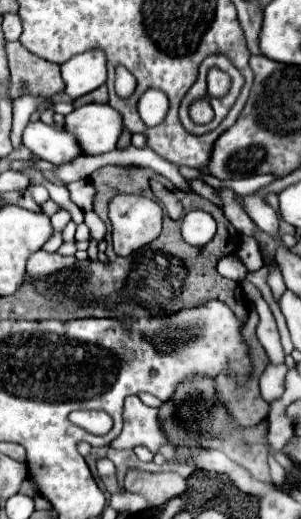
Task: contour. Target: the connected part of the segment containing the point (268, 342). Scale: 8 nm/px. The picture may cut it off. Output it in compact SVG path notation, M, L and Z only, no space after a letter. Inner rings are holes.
M242 281L242 289L244 289L246 297L250 301L254 301L256 311L260 315L260 323L256 327L256 337L258 337L260 345L266 349L266 355L268 355L272 365L282 365L284 363L284 351L282 351L280 335L278 335L278 329L276 329L276 321L274 321L274 315L272 315L268 303L262 299L260 291L252 283Z

